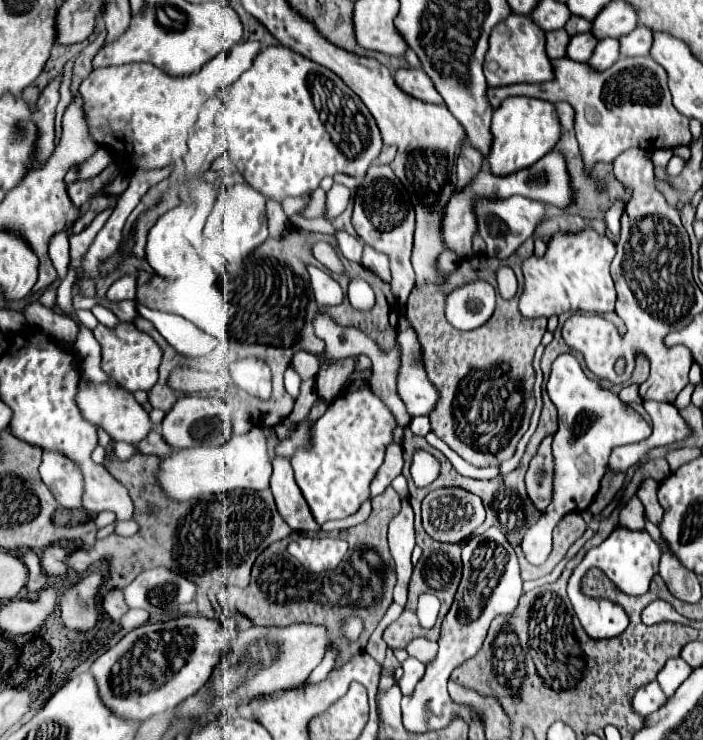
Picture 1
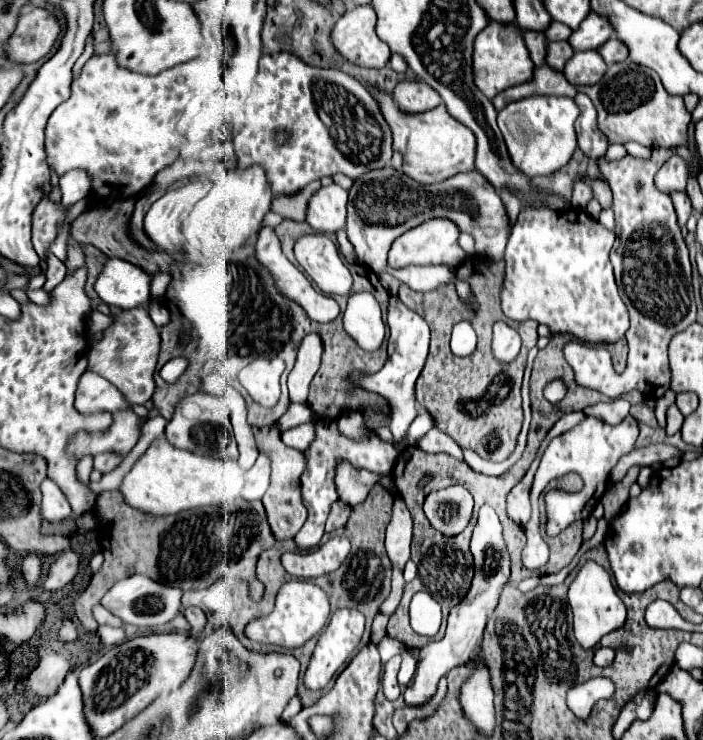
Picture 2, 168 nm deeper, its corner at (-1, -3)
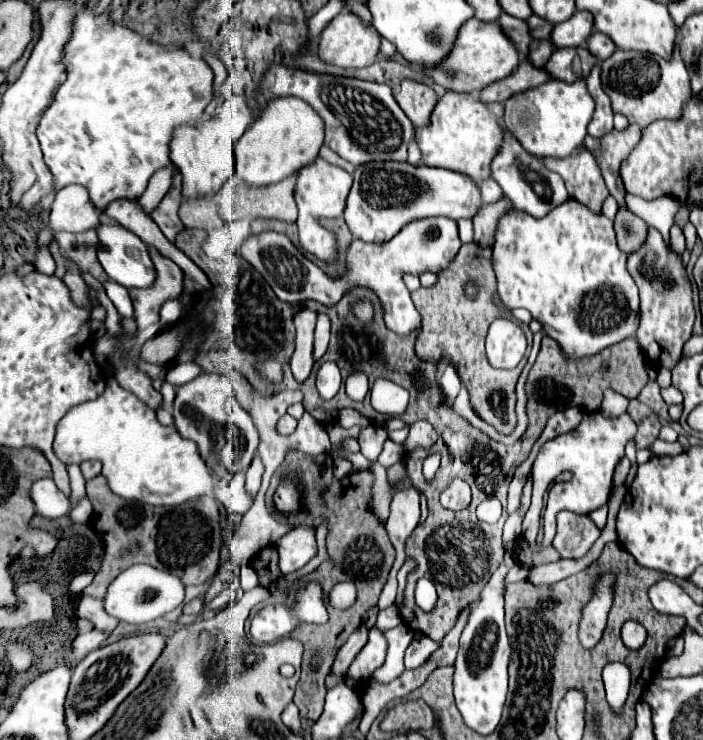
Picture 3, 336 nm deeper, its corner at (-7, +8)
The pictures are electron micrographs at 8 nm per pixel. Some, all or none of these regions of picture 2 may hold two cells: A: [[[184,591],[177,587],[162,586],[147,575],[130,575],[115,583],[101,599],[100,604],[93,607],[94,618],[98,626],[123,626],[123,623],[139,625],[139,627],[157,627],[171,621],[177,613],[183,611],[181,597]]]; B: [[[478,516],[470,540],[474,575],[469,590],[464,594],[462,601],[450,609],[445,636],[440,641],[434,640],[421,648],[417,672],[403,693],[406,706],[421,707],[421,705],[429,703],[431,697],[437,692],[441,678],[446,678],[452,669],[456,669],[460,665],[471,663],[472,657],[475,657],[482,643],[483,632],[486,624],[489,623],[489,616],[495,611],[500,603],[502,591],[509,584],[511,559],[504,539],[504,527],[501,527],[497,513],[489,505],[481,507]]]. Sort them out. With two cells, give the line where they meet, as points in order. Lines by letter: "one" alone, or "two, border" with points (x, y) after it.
A: two, border (99, 604), (102, 604), (123, 622)
B: one

